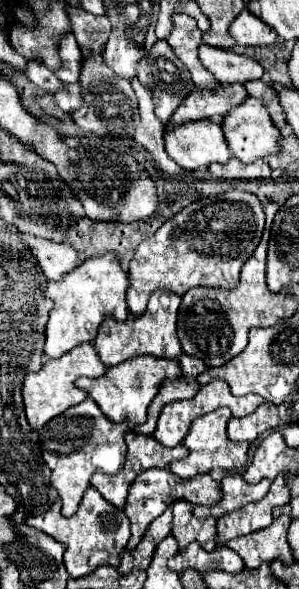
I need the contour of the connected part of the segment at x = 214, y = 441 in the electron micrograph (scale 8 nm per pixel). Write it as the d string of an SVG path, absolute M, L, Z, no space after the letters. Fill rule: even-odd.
M219 408L211 414L205 414L203 418L197 418L191 424L191 430L187 434L187 438L183 440L183 446L189 450L189 456L179 460L179 462L171 462L169 470L179 476L181 480L189 480L197 474L207 474L215 468L221 470L239 470L245 466L247 462L247 450L249 450L249 442L227 442L227 422L231 418L231 412L227 412L225 408Z

